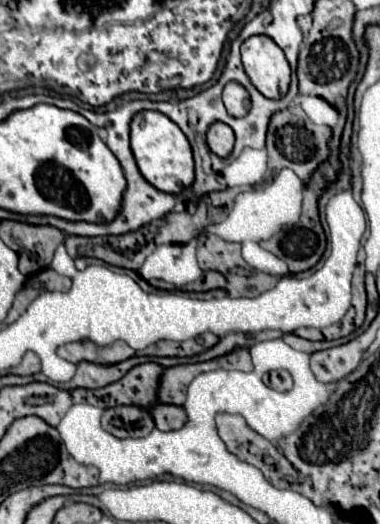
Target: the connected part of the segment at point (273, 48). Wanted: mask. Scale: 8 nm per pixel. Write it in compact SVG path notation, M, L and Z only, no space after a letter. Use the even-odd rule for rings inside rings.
M264 34L250 36L242 42L242 64L252 84L266 98L282 98L290 84L290 64L282 48Z

